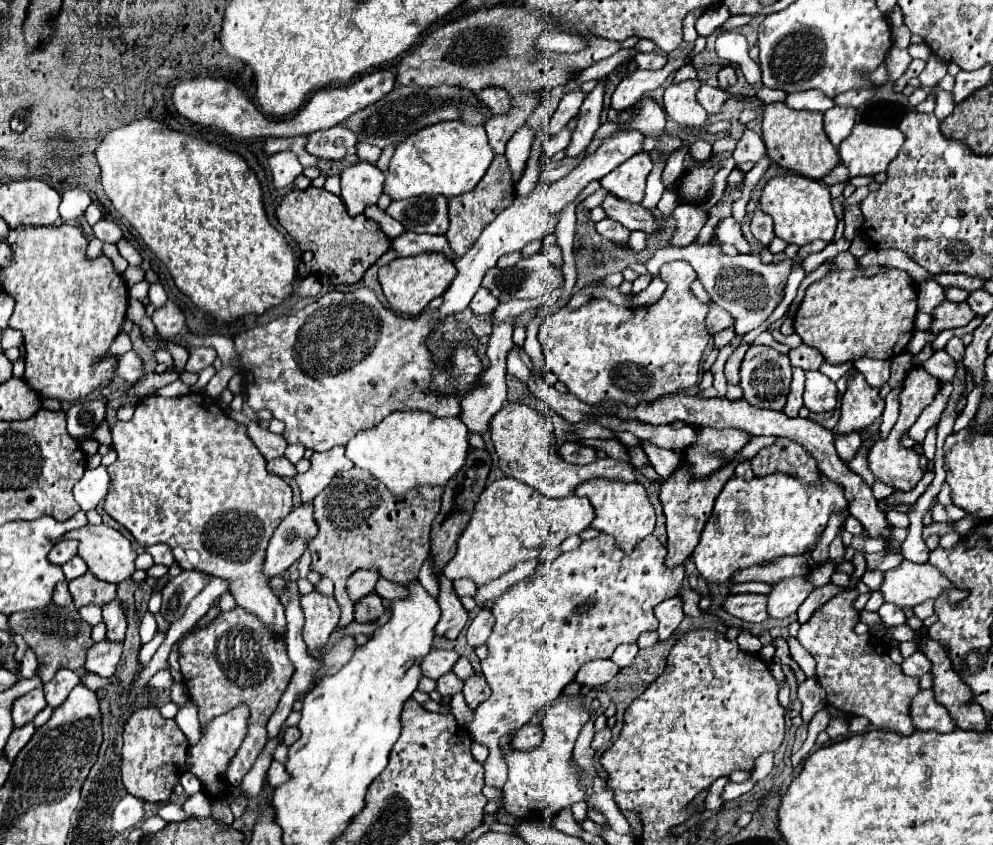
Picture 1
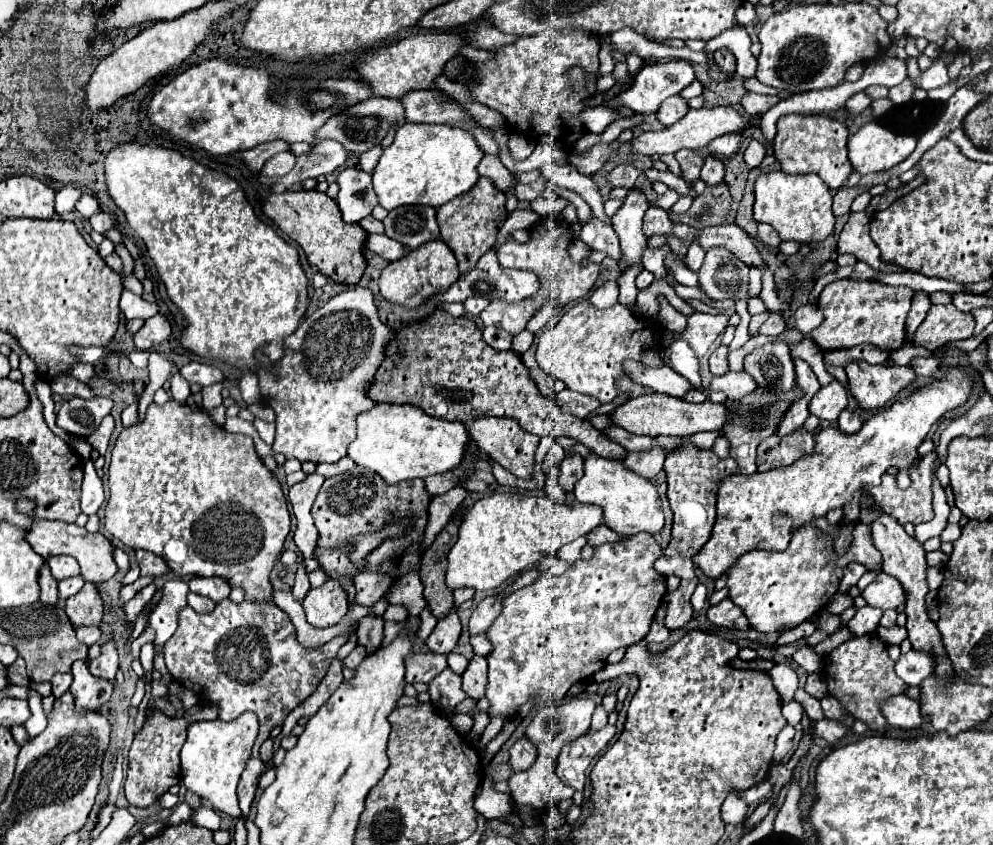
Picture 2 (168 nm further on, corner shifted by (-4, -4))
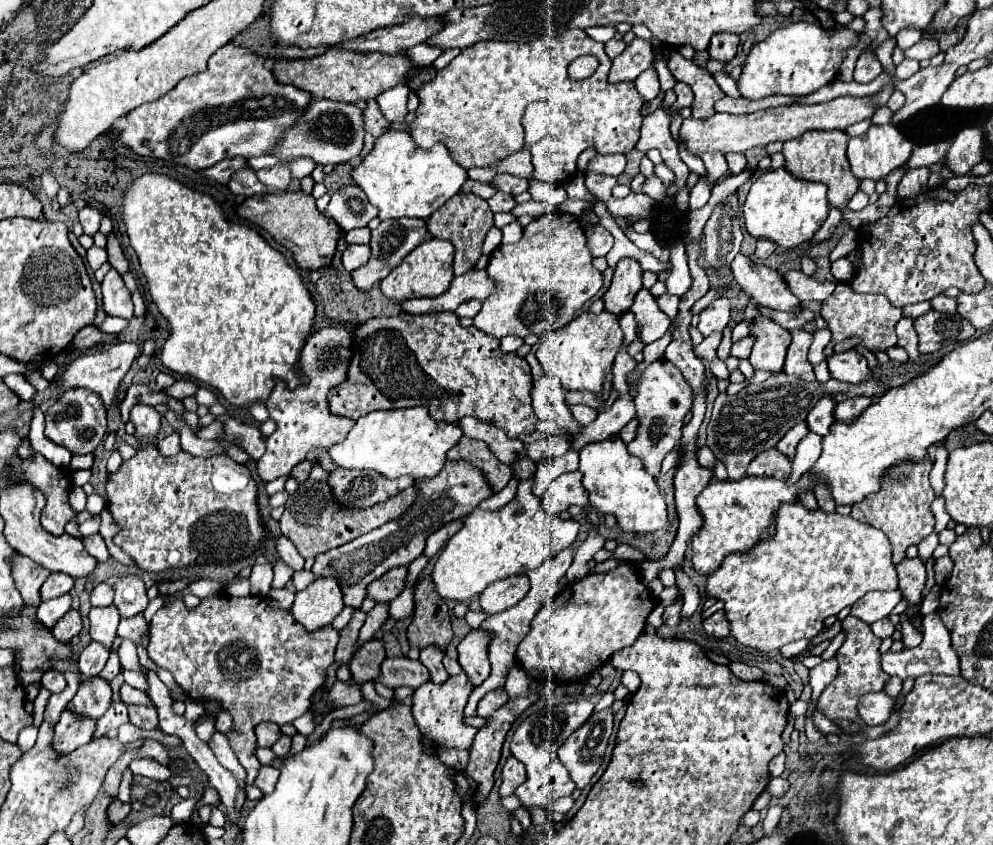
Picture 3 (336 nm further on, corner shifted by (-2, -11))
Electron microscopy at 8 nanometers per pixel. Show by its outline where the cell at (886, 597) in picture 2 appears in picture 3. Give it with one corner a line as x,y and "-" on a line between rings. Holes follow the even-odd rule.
893,589
893,591
871,591
865,593
853,607
851,607
851,615
855,615
857,619
865,621
865,623
873,623
879,621
883,617
889,617
889,613
893,611
893,607
901,601
901,591

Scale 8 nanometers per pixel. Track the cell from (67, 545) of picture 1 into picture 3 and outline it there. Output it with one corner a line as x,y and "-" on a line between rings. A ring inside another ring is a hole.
55,571
43,583
43,587
41,587
41,599
47,601
47,599
59,597
63,593
69,593
73,589
73,585
75,585
75,579
71,579
71,575
61,573
61,571

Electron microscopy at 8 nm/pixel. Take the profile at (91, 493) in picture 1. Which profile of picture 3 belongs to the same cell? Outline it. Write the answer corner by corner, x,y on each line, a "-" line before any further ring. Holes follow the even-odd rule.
93,493
93,495
87,497
87,511
89,511
91,515
99,515
103,509
105,509
105,501
103,501
101,495

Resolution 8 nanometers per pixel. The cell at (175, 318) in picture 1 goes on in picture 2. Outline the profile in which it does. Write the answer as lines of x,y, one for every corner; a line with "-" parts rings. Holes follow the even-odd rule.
157,314
149,320
145,320
145,324
141,326
141,330
135,332
135,348
137,350
151,350
155,346
159,346
161,342
165,342
171,334
171,324
165,316

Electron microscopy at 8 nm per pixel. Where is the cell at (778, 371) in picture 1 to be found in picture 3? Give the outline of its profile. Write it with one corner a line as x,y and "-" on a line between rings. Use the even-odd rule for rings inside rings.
761,315
751,323
751,335
757,337
751,351
751,365
755,371
779,373
783,371
785,353
791,343
791,335
787,329
773,323
769,317

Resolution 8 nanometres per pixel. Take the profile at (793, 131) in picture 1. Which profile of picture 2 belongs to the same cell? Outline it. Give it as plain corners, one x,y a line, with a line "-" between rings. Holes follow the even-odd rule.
787,114
781,116
777,122
777,136
773,150
783,172
789,174
815,172
831,190
839,190
847,182
853,170
847,158
847,138
849,138
849,130
841,120
829,116

